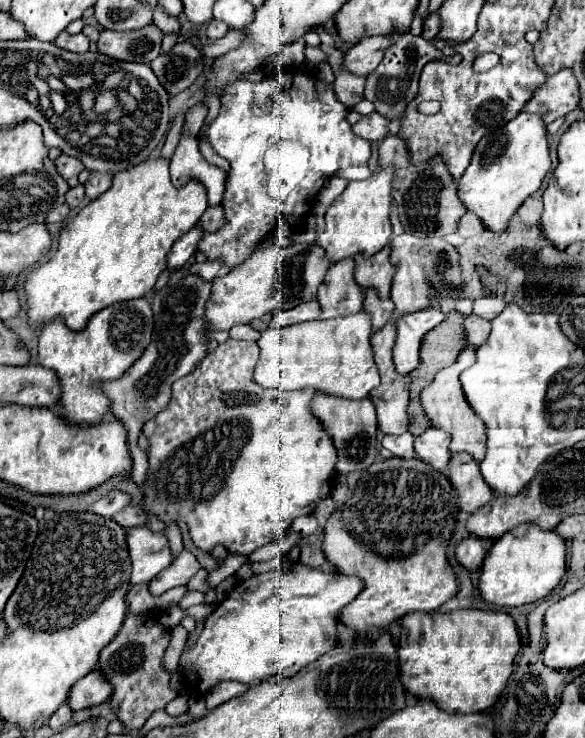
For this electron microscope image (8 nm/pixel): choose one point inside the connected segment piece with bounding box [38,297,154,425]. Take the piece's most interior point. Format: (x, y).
(114, 338)

